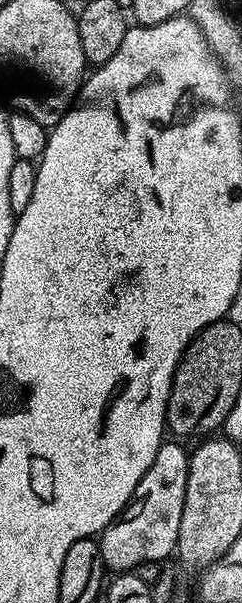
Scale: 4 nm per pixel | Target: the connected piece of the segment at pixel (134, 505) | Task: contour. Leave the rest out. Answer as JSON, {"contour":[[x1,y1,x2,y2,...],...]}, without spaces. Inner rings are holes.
{"contour":[[176,439,165,440,164,444,158,447,158,455,154,455,154,463,150,463,150,471,146,471,146,475,142,475,142,479,138,483,138,487,134,487,134,495,128,500,128,505,123,511,120,512,120,516,112,522,111,525,107,525,104,528,104,532,99,534,98,540,100,542,100,550,102,551,102,559,105,566,112,571,132,571,136,564,146,563,147,560,159,561,161,563,167,562,166,559,170,558,176,552,176,540,178,539,178,523,182,523,182,507,184,506,184,500,186,499,186,479,188,478,188,459,190,456,189,450,183,449,181,442]]}

